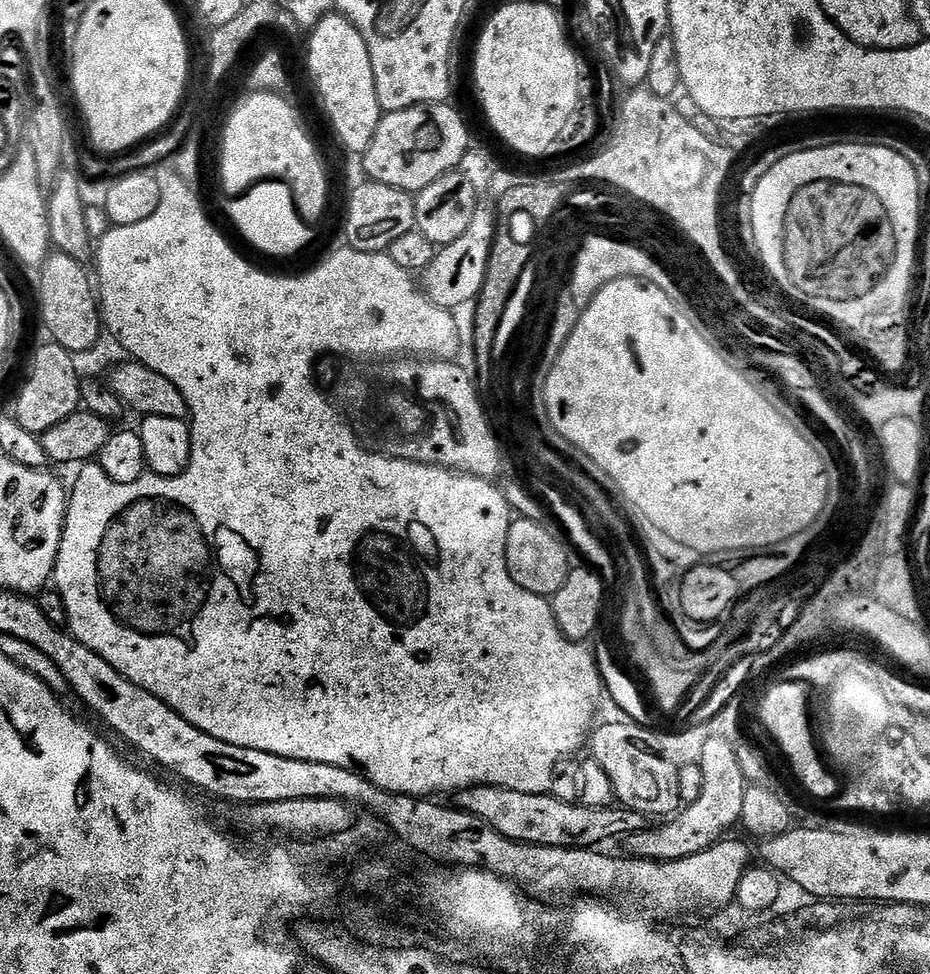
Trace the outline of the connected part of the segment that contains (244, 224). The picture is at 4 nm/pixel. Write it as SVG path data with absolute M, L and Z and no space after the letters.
M279 182L256 184L243 196L229 199L228 216L232 224L257 248L268 256L296 256L312 240L313 225L298 214L290 189Z

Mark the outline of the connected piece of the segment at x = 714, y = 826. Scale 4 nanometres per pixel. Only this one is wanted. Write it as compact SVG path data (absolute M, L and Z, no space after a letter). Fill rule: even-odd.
M713 734L706 740L698 763L703 778L702 792L698 800L681 809L674 818L677 819L670 824L650 830L644 828L631 833L626 841L635 857L658 861L690 857L708 849L727 833L725 831L728 828L741 821L740 816L748 781L740 768L735 743L729 742L720 734Z

